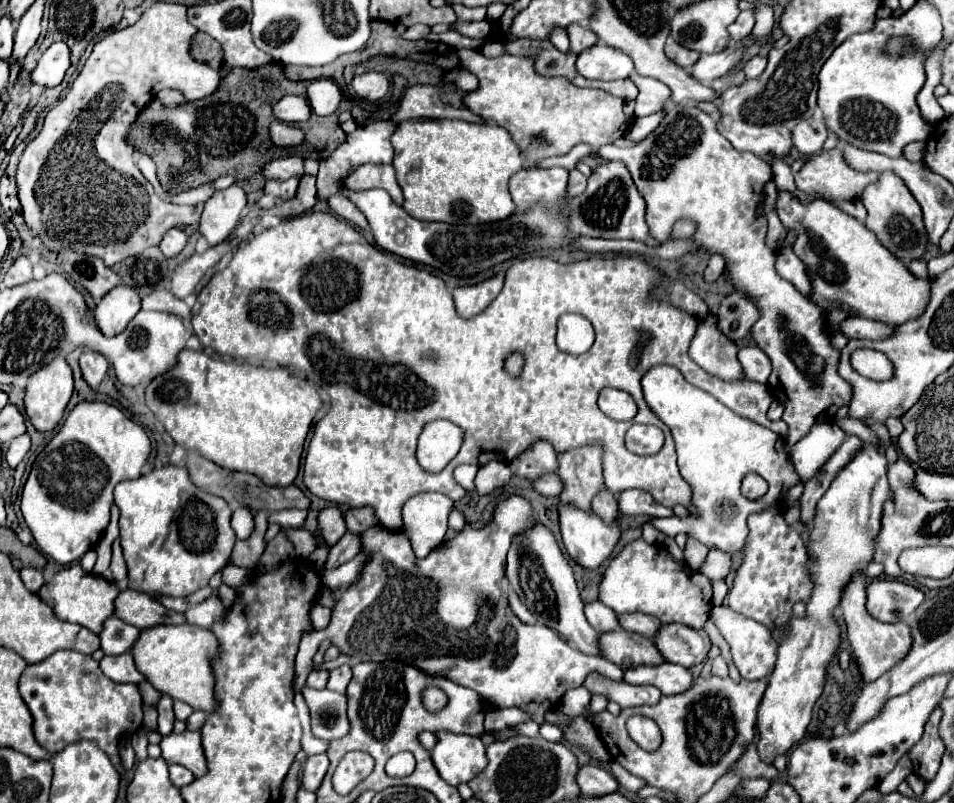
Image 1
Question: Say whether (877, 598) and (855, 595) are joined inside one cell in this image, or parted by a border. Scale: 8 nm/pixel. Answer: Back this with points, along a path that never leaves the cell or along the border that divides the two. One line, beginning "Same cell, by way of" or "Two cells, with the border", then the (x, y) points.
Two cells, with the border (868, 583), (866, 586), (866, 608), (868, 609), (868, 614), (877, 621), (885, 622), (886, 624), (907, 623)

